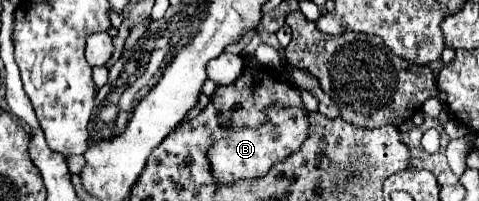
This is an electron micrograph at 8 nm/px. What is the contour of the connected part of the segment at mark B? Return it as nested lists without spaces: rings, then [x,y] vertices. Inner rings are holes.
[[[269,105],[263,109],[267,123],[263,123],[259,129],[251,127],[241,127],[229,131],[221,141],[217,141],[207,157],[209,157],[209,167],[211,173],[217,181],[217,185],[233,185],[241,179],[259,179],[269,173],[269,169],[277,161],[285,161],[289,153],[297,153],[297,149],[305,143],[307,129],[309,129],[309,113],[305,107],[275,107]]]

